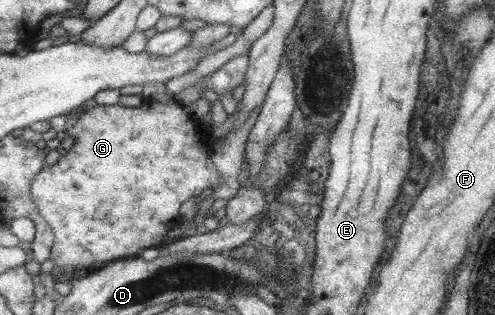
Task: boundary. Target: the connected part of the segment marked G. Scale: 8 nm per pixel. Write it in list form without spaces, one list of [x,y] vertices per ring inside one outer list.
[[[144,100],[139,107],[127,107],[120,102],[113,105],[95,105],[90,109],[80,107],[73,109],[67,116],[65,123],[65,132],[67,136],[74,136],[74,145],[67,150],[66,154],[61,155],[58,162],[54,165],[45,165],[39,171],[39,174],[33,178],[31,182],[31,197],[33,203],[37,205],[37,211],[43,215],[43,219],[47,224],[51,225],[51,230],[55,233],[55,238],[51,247],[50,257],[55,266],[65,270],[67,273],[73,271],[97,269],[100,266],[122,259],[125,257],[138,256],[140,251],[147,247],[159,247],[163,243],[163,237],[174,224],[181,220],[179,208],[185,200],[198,196],[201,192],[205,192],[207,188],[215,189],[221,184],[221,175],[217,171],[217,167],[213,164],[210,153],[205,152],[205,146],[209,147],[207,141],[207,132],[195,129],[196,121],[191,116],[190,108],[178,103],[177,101],[169,101],[168,103]]]

